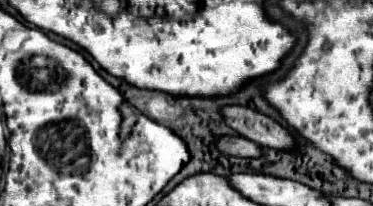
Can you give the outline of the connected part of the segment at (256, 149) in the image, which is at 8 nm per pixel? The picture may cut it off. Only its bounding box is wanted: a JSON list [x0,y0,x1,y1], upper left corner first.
[218,136,264,158]

